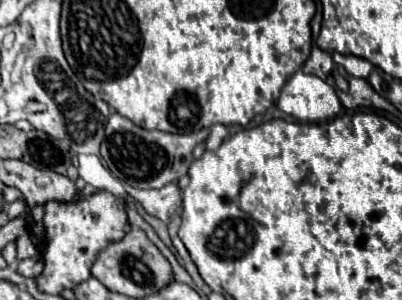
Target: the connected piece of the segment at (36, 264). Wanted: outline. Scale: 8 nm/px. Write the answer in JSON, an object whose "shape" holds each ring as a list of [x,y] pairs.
{"shape":[[[24,259],[18,263],[16,271],[24,277],[38,277],[42,273],[42,269],[44,269],[44,265],[40,259]]]}

